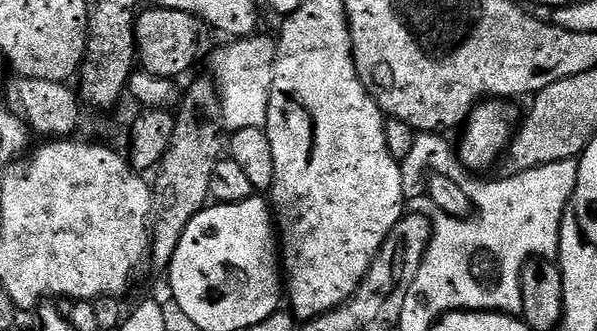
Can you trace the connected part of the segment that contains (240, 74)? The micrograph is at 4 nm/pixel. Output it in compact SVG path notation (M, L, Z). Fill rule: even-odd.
M256 33L238 41L227 41L224 47L212 53L209 75L215 80L215 90L219 92L219 108L223 114L222 126L228 132L254 127L266 128L276 46L274 38L266 39L262 33Z

